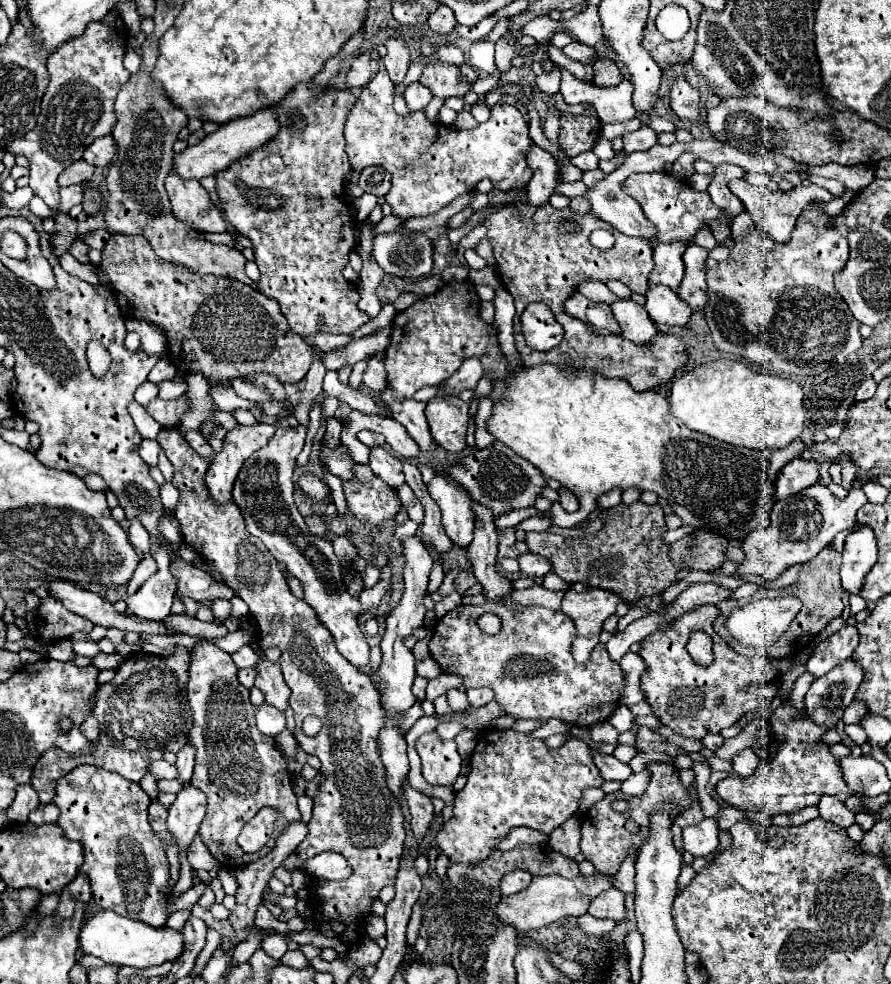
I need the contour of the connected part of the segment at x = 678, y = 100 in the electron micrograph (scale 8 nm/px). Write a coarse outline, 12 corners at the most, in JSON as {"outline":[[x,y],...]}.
{"outline":[[673,80],[671,108],[679,118],[703,124],[699,90]]}

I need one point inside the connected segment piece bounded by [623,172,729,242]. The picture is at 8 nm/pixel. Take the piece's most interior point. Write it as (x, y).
(678, 211)

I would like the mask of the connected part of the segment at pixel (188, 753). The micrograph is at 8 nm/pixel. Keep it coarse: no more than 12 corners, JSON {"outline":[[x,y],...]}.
{"outline":[[185,744],[177,752],[179,780],[189,784],[195,748]]}

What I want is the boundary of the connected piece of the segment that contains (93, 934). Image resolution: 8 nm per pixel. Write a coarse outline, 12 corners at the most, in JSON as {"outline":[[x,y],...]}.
{"outline":[[99,910],[79,942],[105,964],[159,966],[183,934]]}

